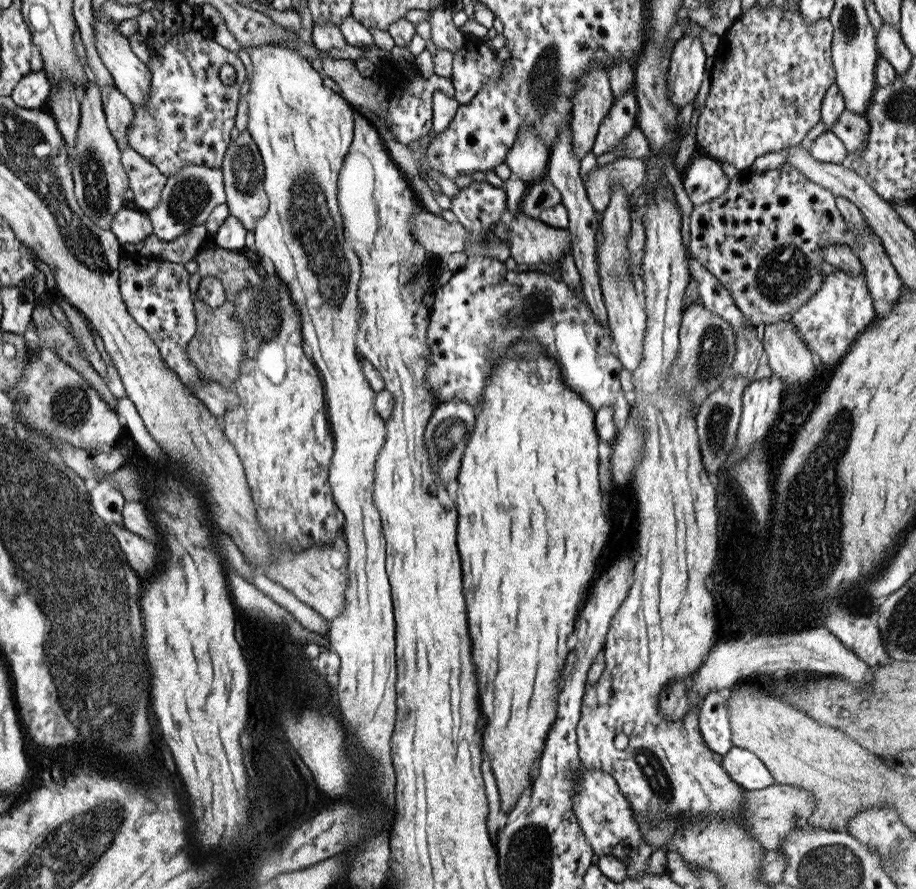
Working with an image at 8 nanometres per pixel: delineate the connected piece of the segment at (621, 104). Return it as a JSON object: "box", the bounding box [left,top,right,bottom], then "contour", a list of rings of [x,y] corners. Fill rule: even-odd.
{"box":[591,84,639,155],"contour":[[[634,84],[619,98],[614,98],[612,108],[600,124],[591,151],[596,155],[606,154],[636,126],[639,106]]]}

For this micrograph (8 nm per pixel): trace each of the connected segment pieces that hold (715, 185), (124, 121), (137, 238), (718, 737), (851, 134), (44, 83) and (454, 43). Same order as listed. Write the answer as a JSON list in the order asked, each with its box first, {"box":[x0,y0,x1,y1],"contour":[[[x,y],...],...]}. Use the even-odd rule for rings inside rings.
[{"box":[682,149,729,206],"contour":[[[699,149],[682,173],[682,181],[693,206],[722,196],[729,185],[729,178],[722,170],[721,162]]]},{"box":[101,82,135,151],"contour":[[[115,82],[101,90],[101,103],[107,129],[114,136],[118,148],[123,151],[129,147],[128,133],[135,117],[135,108],[130,99],[118,90]]]},{"box":[111,207,153,247],"contour":[[[123,207],[115,212],[111,231],[119,243],[126,247],[146,240],[153,234],[153,226],[145,212]]]},{"box":[698,691,734,758],"contour":[[[710,691],[698,711],[699,729],[706,746],[722,758],[734,744],[728,714],[727,693]]]},{"box":[831,110,869,155],"contour":[[[844,110],[831,131],[844,143],[849,155],[869,139],[869,124],[864,114]]]},{"box":[12,70,51,110],"contour":[[[43,70],[31,71],[14,87],[12,100],[22,108],[41,110],[46,108],[51,96],[51,84]]]},{"box":[430,2,468,52],"contour":[[[447,2],[439,4],[436,8],[432,8],[430,12],[431,41],[442,50],[448,52],[456,52],[468,36],[460,33],[458,28],[454,26],[453,12],[451,6]]]}]

